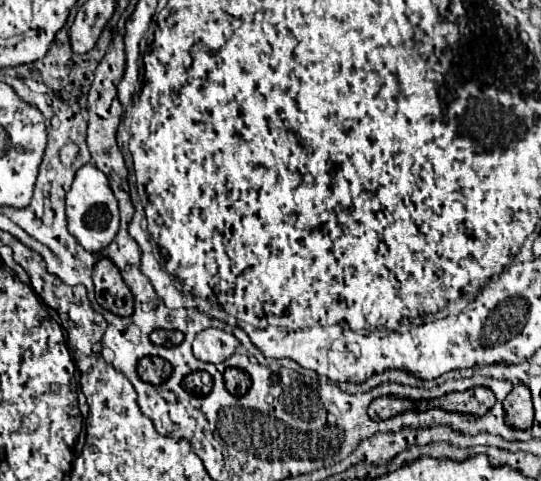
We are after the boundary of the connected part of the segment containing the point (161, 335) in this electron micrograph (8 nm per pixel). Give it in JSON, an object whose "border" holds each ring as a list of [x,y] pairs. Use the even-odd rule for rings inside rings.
{"border":[[[156,329],[150,335],[150,341],[154,345],[162,345],[162,347],[176,347],[178,343],[184,341],[184,333],[180,331],[166,331],[166,329]]]}

